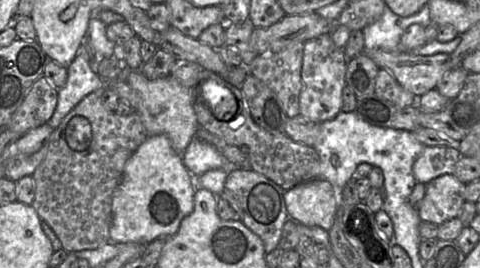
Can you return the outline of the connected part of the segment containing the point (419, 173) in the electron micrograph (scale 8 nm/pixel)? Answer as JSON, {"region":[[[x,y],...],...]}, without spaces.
{"region":[[[425,146],[413,165],[418,183],[427,184],[442,175],[454,175],[461,154],[458,149],[445,146]]]}

